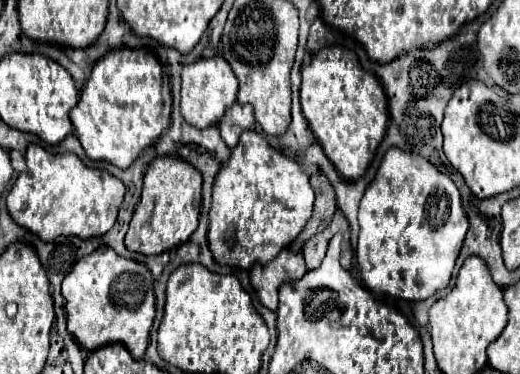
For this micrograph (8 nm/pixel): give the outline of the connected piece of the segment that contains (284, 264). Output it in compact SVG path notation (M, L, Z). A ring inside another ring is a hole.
M283 250L279 252L279 256L275 260L271 260L269 264L261 266L255 264L251 268L251 286L257 292L259 302L269 308L269 310L277 310L277 290L283 282L291 282L291 280L299 280L303 278L303 274L307 272L303 254L293 254L291 250Z

